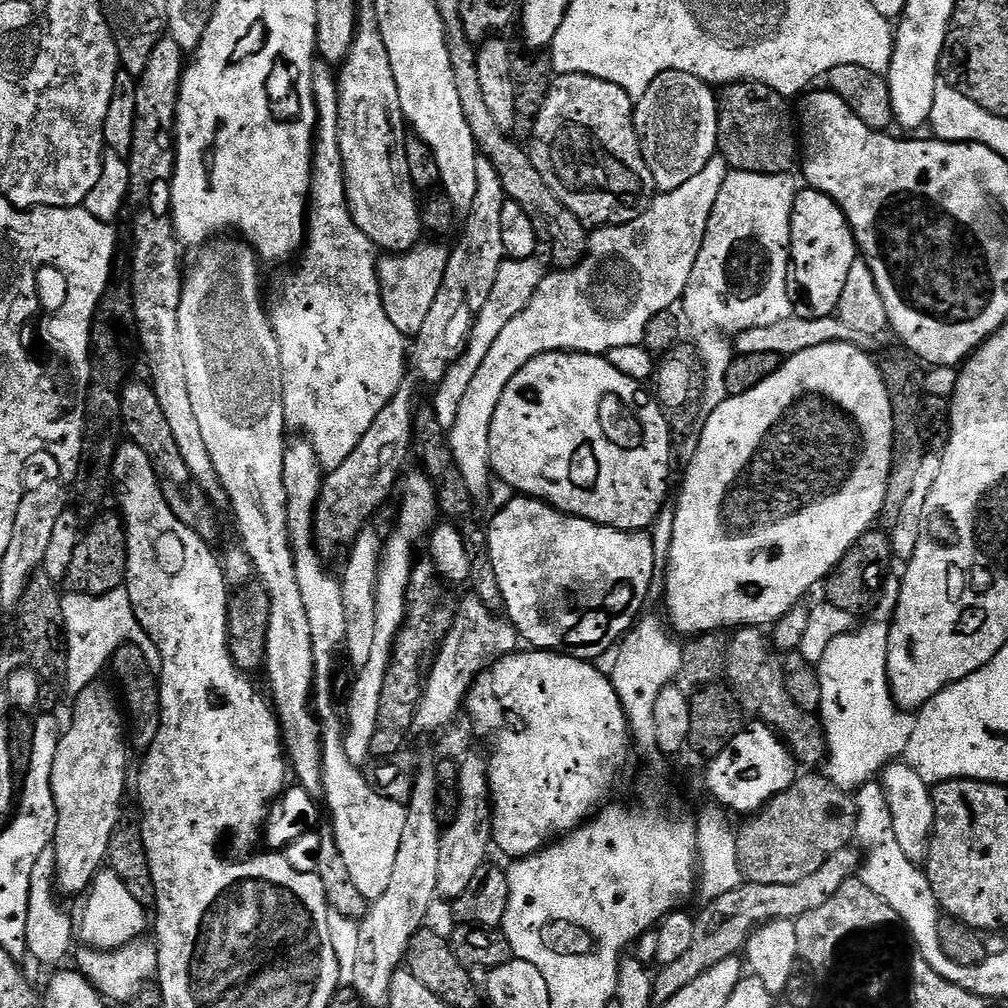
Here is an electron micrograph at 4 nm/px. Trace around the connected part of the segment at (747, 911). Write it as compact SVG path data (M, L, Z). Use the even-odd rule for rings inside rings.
M849 846L838 850L815 874L802 878L790 886L766 886L742 882L734 890L722 894L718 898L707 901L700 913L695 913L694 942L678 962L663 965L655 973L652 982L652 1003L663 1006L678 994L685 986L690 986L698 974L706 974L710 966L718 966L718 962L726 962L726 958L740 956L747 949L748 939L756 929L761 928L768 920L794 920L809 910L816 910L822 902L830 902L834 894L847 880L857 875L862 864L861 853Z

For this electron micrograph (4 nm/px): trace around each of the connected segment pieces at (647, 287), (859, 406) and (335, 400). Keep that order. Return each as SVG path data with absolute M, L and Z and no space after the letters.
M724 162L707 164L704 173L690 178L686 186L678 186L678 190L673 192L660 192L652 205L641 216L634 218L634 222L597 227L589 235L588 252L575 268L552 270L541 284L539 281L531 289L532 297L528 305L526 300L519 309L521 312L513 320L505 322L496 341L486 348L482 366L478 366L478 374L470 378L470 386L466 386L462 402L458 402L456 417L450 422L447 444L452 448L453 458L465 481L473 489L478 490L488 484L490 422L494 422L494 410L498 410L498 402L510 378L514 378L514 374L518 374L526 362L547 352L589 352L592 356L599 356L611 352L613 348L643 344L650 318L654 318L654 314L662 314L662 310L673 307L683 297L694 270L694 262L702 250L714 202L729 171L728 164Z
M830 342L826 346L814 346L814 350L802 350L802 354L787 357L780 368L770 378L758 382L754 390L746 394L729 395L716 409L707 413L703 428L698 433L700 441L696 453L684 472L684 485L680 488L680 501L675 501L676 521L670 546L666 603L667 619L677 632L685 632L691 638L702 632L739 630L753 626L775 625L790 609L797 607L800 600L816 583L827 581L828 575L836 569L838 562L858 542L864 532L880 520L884 499L888 489L888 479L892 473L892 439L894 438L894 418L890 410L890 394L884 381L881 365L872 361L873 357L863 348L846 342Z
M320 62L315 65L312 73L312 85L316 95L316 138L314 141L314 155L312 157L312 191L310 193L310 207L308 209L308 219L306 221L306 243L302 249L302 255L299 257L300 265L296 268L296 276L288 280L288 285L284 288L284 293L280 296L280 305L277 306L276 312L271 313L270 319L272 326L276 330L278 346L280 347L280 361L282 362L282 386L284 387L284 419L289 425L301 428L303 439L307 440L309 446L314 450L318 458L321 469L331 470L342 466L346 458L350 458L350 450L362 442L362 434L370 430L370 422L378 418L382 406L390 402L390 398L400 387L402 380L394 373L388 372L388 334L390 335L390 325L387 320L386 310L383 309L382 298L380 297L379 278L377 276L378 252L358 230L354 222L352 212L348 209L348 199L344 193L344 163L342 162L342 150L340 149L340 89L338 87L337 77L329 65Z

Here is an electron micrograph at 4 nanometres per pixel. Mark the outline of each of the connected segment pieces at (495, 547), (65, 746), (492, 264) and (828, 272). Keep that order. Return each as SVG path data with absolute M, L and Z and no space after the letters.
M517 495L496 517L492 525L488 524L487 542L489 556L494 562L494 571L498 576L498 586L501 587L503 607L506 609L507 619L516 625L516 631L525 641L528 640L533 649L547 650L550 652L562 652L565 656L576 656L580 660L589 662L599 661L603 652L611 653L628 635L638 617L645 611L648 601L651 579L654 577L654 548L651 545L652 538L647 531L622 532L619 528L607 528L604 524L596 524L592 520L583 520L581 516L570 516L567 512L560 512L550 504L542 500L534 500L530 496Z
M95 682L86 686L75 697L76 705L72 708L72 721L63 729L58 742L58 754L54 754L52 767L52 793L56 807L54 884L61 893L64 891L68 898L87 893L97 872L105 867L110 834L114 834L116 825L122 820L120 807L124 804L124 787L127 784L129 787L130 784L126 720L117 697L115 700L111 690L102 683Z
M480 158L477 162L478 190L474 202L467 209L468 221L463 221L464 237L460 245L451 249L441 290L434 299L434 306L412 344L412 368L420 380L432 386L439 385L446 374L456 365L469 347L468 335L472 332L472 315L484 308L493 299L498 274L505 267L506 253L502 242L502 210L504 209L504 187L498 170Z
M805 187L797 191L792 207L790 268L795 283L797 280L804 287L804 296L808 299L807 315L826 318L839 309L846 276L850 274L850 266L854 266L856 259L856 237L852 234L843 210L815 188Z

